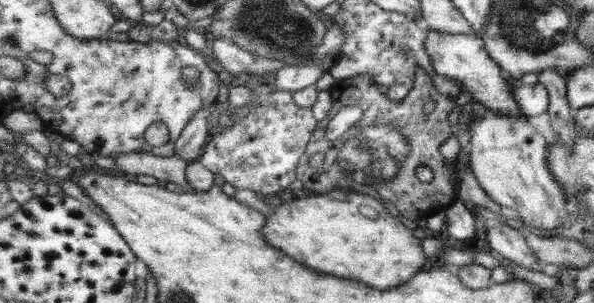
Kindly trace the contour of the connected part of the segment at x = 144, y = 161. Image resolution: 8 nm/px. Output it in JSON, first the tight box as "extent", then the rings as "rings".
{"extent":[113,151,199,193],"rings":[[[130,151],[120,153],[113,158],[115,165],[127,173],[150,175],[159,180],[178,184],[188,193],[199,191],[190,184],[186,177],[188,162],[178,155],[172,157],[158,157],[148,152]]]}

